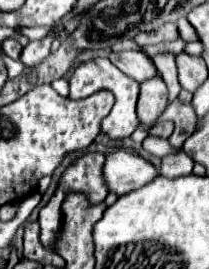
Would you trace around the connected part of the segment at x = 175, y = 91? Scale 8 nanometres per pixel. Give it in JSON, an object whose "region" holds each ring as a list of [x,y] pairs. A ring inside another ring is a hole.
{"region":[[[170,53],[158,54],[152,58],[162,79],[168,86],[168,104],[177,98],[181,91],[177,78],[177,67],[175,57]]]}

